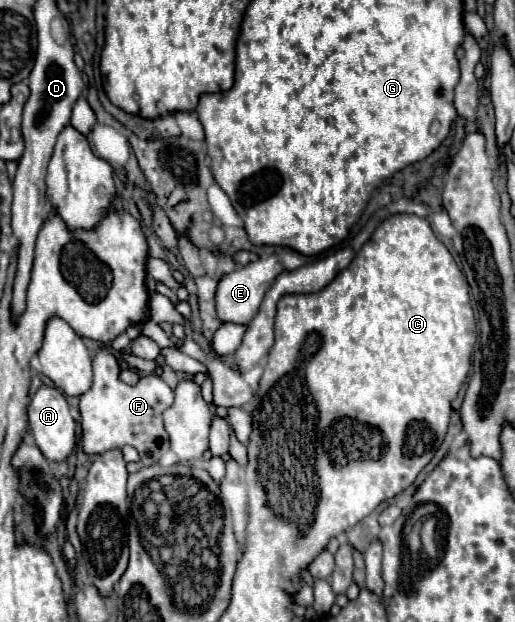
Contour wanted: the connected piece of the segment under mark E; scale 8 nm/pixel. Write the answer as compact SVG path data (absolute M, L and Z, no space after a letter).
M272 254L260 262L250 262L246 266L236 268L230 274L224 274L216 288L216 316L220 322L236 322L236 324L248 324L262 304L262 298L266 290L272 286L272 280L282 272L282 264Z

